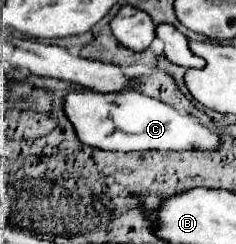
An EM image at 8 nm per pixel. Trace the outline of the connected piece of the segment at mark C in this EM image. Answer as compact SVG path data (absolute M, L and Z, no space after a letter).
M71 92L63 100L63 110L75 128L79 142L107 152L145 152L145 150L211 150L219 146L219 136L201 126L197 118L179 114L161 100L141 92L95 94Z

